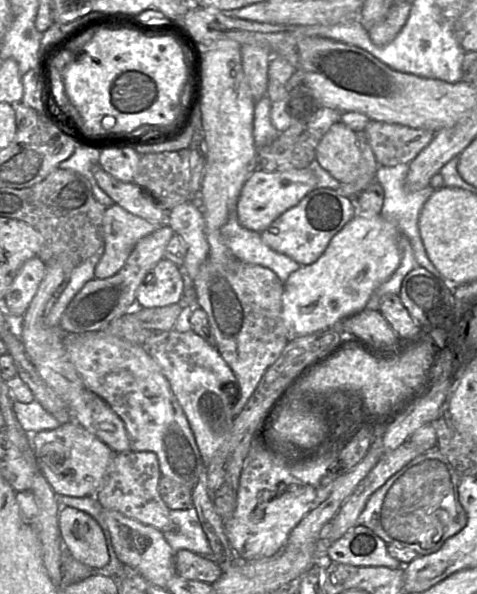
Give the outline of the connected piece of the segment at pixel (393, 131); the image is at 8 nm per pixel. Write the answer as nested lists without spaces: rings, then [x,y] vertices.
[[[370,121],[364,130],[378,165],[384,167],[410,163],[435,134],[427,129],[380,121]]]

